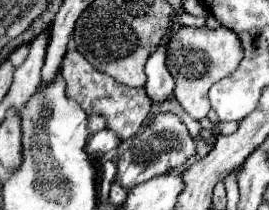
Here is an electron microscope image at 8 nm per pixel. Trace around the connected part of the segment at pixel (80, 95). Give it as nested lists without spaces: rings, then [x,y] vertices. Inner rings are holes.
[[[78,50],[66,52],[62,62],[62,76],[66,80],[66,96],[76,100],[86,116],[102,116],[106,120],[106,128],[112,130],[120,140],[140,132],[152,104],[152,100],[144,94],[144,88],[128,88],[118,84],[114,78],[94,70]]]

